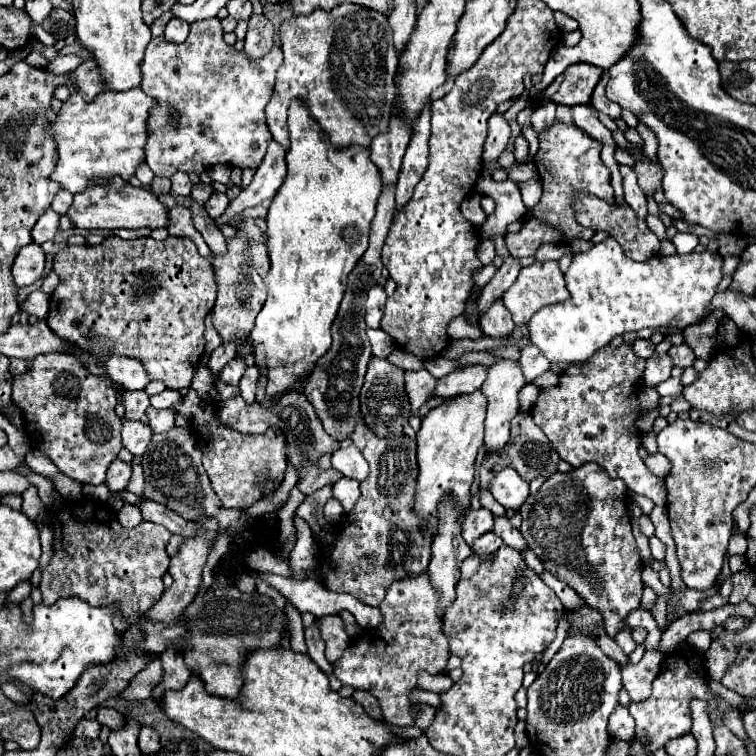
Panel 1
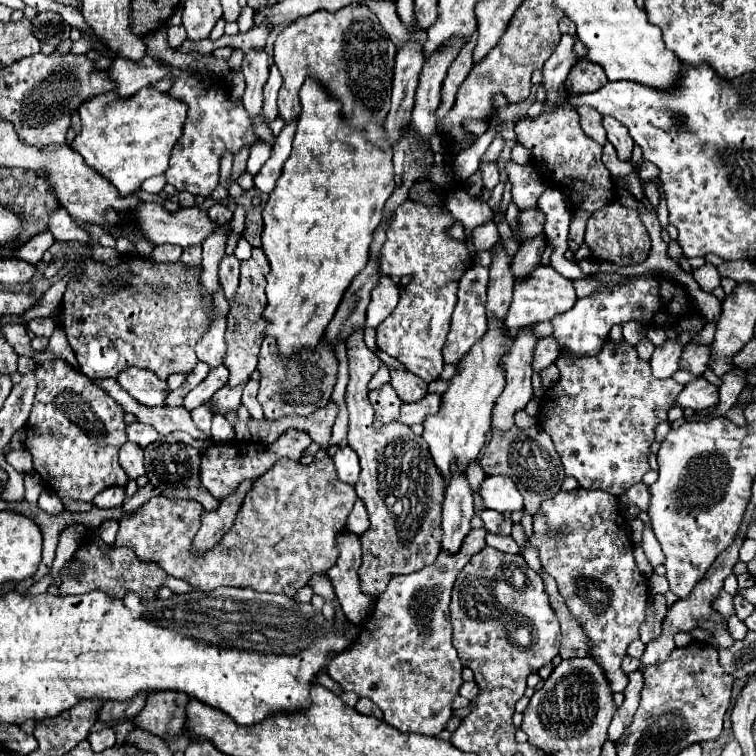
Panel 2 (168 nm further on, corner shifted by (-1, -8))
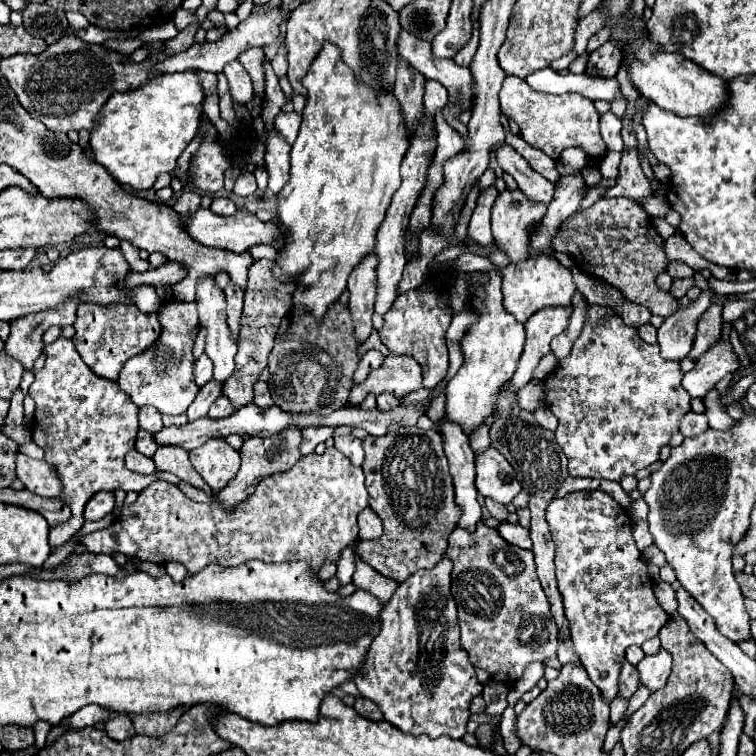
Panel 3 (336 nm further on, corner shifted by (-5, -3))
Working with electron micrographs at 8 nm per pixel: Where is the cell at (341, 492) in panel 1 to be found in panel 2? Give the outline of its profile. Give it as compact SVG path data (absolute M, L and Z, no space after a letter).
M357 499L351 513L349 513L349 517L347 517L347 531L355 533L355 535L361 535L367 527L369 527L369 519L367 519L365 505L363 505L361 499Z

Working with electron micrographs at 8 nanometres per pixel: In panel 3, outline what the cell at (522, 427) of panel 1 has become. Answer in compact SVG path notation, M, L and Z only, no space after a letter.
M505 384L505 388L501 388L501 392L497 396L499 396L497 404L495 404L497 416L495 416L495 422L491 424L491 446L497 448L509 460L509 464L517 472L517 480L521 480L521 486L531 494L531 500L529 500L531 528L529 528L529 532L531 532L531 540L533 540L537 574L539 574L541 586L543 586L543 590L549 598L551 614L553 614L553 618L559 626L559 632L565 640L565 646L571 648L573 642L569 638L569 626L567 626L567 620L565 620L565 614L563 614L563 600L561 600L561 594L559 594L557 582L555 582L555 564L553 564L555 544L551 540L551 532L549 532L549 526L545 522L547 504L553 500L555 492L559 490L563 480L569 476L567 474L567 456L561 452L561 446L555 440L555 434L539 428L533 414L519 408L517 392L509 392L509 386Z

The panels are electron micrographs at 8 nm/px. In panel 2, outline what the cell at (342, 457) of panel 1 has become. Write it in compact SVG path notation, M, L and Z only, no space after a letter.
M343 447L333 455L333 463L337 469L337 477L343 483L355 485L359 477L359 457L351 447Z

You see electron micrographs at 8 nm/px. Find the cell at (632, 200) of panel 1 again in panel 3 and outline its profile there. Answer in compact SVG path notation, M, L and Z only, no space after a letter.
M605 112L601 116L601 136L607 144L607 150L623 150L623 140L621 140L621 120L613 112Z

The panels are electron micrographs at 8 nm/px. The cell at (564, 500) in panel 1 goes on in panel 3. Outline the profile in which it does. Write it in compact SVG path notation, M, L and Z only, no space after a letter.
M581 490L557 498L547 508L547 524L557 544L555 566L557 584L565 604L565 616L569 620L571 640L575 652L585 666L593 684L601 690L607 704L617 696L617 676L625 662L625 650L631 644L643 644L647 638L659 634L661 626L669 620L669 614L657 604L653 596L653 580L647 574L647 564L641 560L641 552L635 546L631 534L631 518L623 506L619 506L611 494L603 490Z

